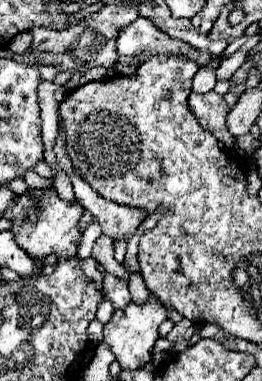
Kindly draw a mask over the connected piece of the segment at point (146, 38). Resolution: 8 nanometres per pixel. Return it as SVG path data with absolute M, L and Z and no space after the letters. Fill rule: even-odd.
M138 17L130 27L126 27L118 41L116 41L118 53L128 57L128 55L180 55L188 61L196 61L198 67L208 67L222 57L210 57L210 53L198 53L198 49L190 49L184 41L166 37L158 27L154 27L150 21Z

